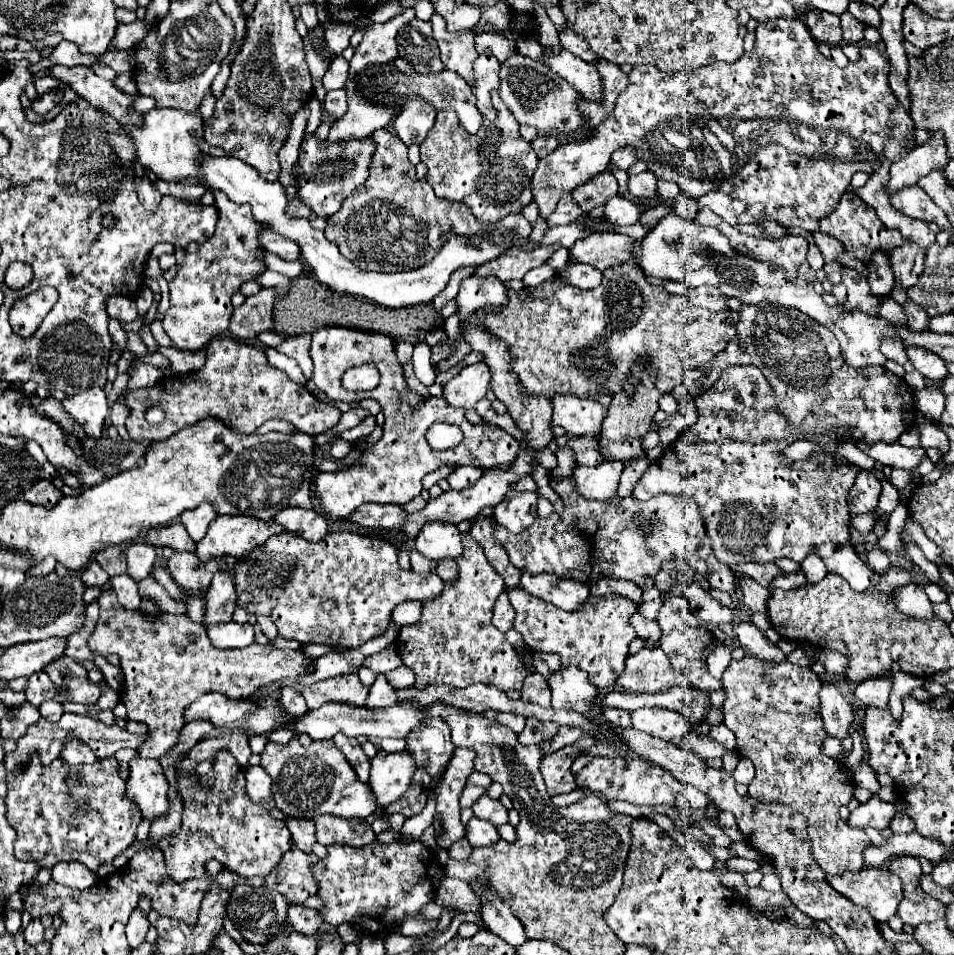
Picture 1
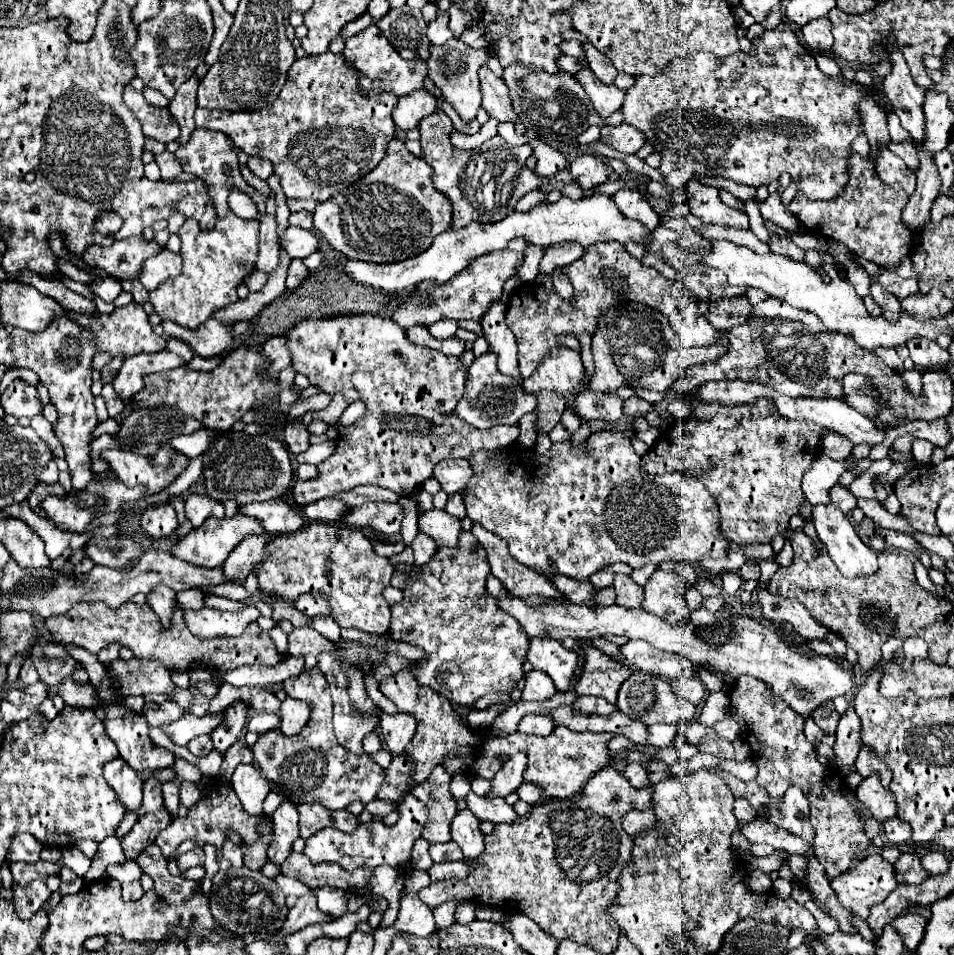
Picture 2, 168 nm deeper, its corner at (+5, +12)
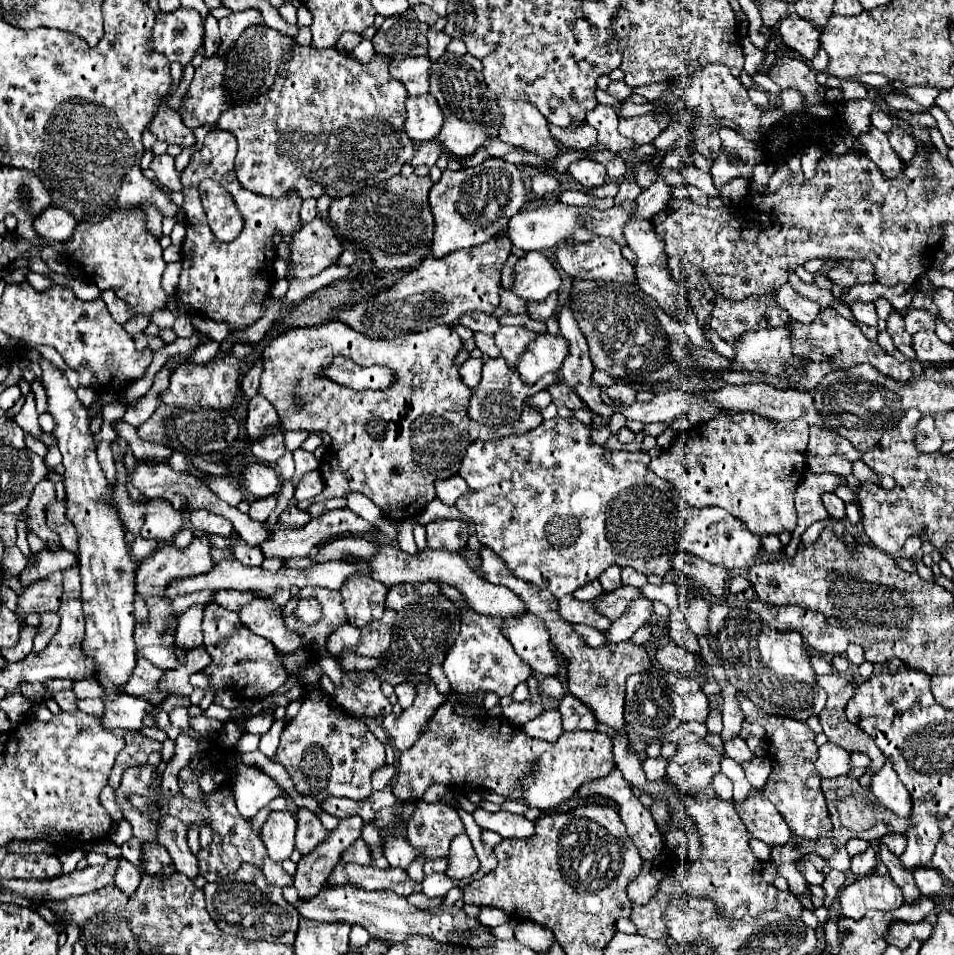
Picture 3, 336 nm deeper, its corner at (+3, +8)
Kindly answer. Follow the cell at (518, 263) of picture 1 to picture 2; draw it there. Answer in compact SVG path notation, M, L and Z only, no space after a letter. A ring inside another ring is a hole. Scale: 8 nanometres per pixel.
M514 239L512 245L508 245L502 251L496 253L488 253L478 257L476 261L472 261L468 265L468 269L456 273L456 277L452 277L452 281L446 281L444 285L436 285L430 281L424 281L416 287L416 291L398 307L398 311L392 315L392 319L396 323L400 323L402 327L410 327L410 325L430 325L434 321L440 321L442 317L446 319L480 319L486 309L502 295L502 285L516 275L516 271L522 267L524 263L524 249L528 247L528 241L524 239Z

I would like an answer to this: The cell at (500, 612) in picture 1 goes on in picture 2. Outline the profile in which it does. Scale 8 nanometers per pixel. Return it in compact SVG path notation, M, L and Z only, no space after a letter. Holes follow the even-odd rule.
M488 575L488 583L486 585L488 585L488 595L490 597L494 597L494 599L498 599L498 597L510 597L510 593L502 585L502 581L496 579L494 575Z

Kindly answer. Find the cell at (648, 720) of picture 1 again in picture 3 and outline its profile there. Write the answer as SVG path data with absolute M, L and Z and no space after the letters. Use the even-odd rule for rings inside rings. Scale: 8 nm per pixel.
M652 665L646 673L630 675L626 681L626 723L644 739L660 739L666 733L672 733L680 723L698 721L704 723L710 713L710 701L702 693L702 687L698 679L682 675L682 673L670 673L668 669L662 669L658 665Z

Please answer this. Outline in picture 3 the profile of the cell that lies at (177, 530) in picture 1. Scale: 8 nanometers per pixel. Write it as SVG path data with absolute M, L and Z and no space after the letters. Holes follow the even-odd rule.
M150 499L146 505L146 521L140 531L144 539L172 541L182 529L182 513L176 511L166 499Z

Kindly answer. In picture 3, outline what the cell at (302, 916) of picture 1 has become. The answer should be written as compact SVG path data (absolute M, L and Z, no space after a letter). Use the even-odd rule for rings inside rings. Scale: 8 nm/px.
M266 857L266 861L262 861L262 871L264 871L266 879L268 879L270 883L278 885L278 887L286 887L286 885L292 885L292 883L294 883L294 877L290 877L290 875L282 869L282 865L276 863L276 861L270 861L268 857Z

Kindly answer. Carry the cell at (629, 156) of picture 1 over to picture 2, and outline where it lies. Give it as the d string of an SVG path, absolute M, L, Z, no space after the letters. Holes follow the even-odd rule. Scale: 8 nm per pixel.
M618 125L618 127L602 127L602 143L608 147L622 151L622 153L636 153L644 143L644 135L636 131L632 125Z

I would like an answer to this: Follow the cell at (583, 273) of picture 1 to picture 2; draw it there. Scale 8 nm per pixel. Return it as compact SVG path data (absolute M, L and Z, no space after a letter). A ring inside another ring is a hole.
M556 267L556 269L554 269L552 279L554 279L554 288L560 297L564 300L572 301L572 299L574 299L574 290L568 277L563 274L562 267Z

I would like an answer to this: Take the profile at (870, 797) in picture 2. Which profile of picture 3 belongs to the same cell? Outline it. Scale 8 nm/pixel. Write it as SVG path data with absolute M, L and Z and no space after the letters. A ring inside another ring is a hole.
M886 761L886 765L880 771L876 771L876 775L872 777L870 791L888 811L896 813L898 817L910 815L912 797L908 789L898 781L898 775L894 773L890 761Z

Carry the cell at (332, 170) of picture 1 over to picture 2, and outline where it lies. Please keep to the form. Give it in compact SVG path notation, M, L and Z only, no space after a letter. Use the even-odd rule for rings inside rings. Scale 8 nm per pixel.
M324 53L306 59L296 59L288 71L288 79L280 97L266 109L256 113L228 113L196 109L196 125L200 128L216 129L230 135L230 139L244 149L248 155L260 155L274 163L274 173L280 177L286 197L292 199L314 199L318 203L328 201L332 195L344 191L354 181L368 175L384 155L386 143L394 139L392 109L398 97L384 93L378 97L366 97L358 93L358 75L344 65L344 55Z

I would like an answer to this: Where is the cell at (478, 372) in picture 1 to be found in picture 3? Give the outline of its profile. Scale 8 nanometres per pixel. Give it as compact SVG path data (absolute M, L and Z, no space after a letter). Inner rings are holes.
M496 357L496 359L488 359L482 367L482 381L476 389L472 389L472 399L470 399L470 407L468 407L468 413L472 419L476 419L478 423L484 423L484 425L512 425L518 417L520 417L520 409L522 409L522 403L526 397L546 389L548 385L554 385L558 383L560 377L550 373L546 377L542 377L542 381L536 381L534 385L526 385L518 373L514 369L510 369L504 361L504 357Z

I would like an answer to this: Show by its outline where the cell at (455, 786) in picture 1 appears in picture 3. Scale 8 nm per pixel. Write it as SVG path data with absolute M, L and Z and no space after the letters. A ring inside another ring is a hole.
M418 801L414 817L406 825L408 843L416 849L424 849L426 859L446 857L450 841L464 833L464 825L454 807L442 803L424 803Z

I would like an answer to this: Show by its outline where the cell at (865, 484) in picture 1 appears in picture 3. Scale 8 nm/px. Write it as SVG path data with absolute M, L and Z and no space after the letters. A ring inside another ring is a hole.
M826 493L826 495L822 497L822 501L824 501L824 507L826 507L826 511L828 511L830 517L834 517L834 519L844 519L844 517L846 517L844 501L838 499L834 493Z

